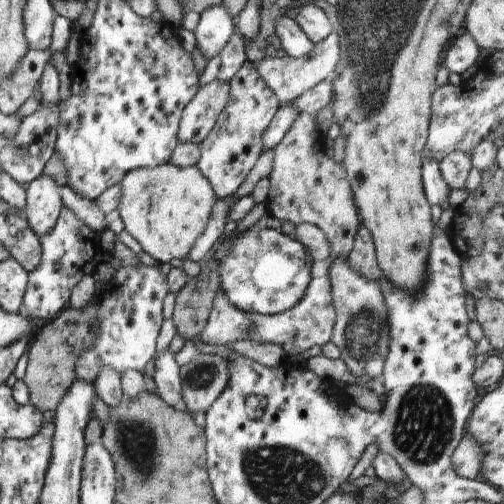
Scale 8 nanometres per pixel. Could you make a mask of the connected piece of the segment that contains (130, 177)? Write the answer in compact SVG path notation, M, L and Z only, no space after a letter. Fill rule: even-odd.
M164 163L154 168L131 170L121 182L118 212L124 230L159 264L172 258L185 260L192 245L204 232L214 203L218 201L210 182L198 167L180 168Z

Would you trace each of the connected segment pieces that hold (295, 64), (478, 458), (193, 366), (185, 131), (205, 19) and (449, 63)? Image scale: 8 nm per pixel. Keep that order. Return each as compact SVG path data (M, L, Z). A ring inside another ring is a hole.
M333 30L323 41L313 43L312 50L307 57L296 58L288 55L283 58L265 57L259 63L254 64L264 82L284 105L291 103L297 96L315 87L319 82L328 79L339 63L340 53L339 36Z
M467 433L452 452L450 459L452 459L452 469L456 475L474 480L481 474L485 454L481 444L474 436Z
M200 353L179 368L181 395L191 414L205 414L223 393L230 378L229 359Z
M210 81L199 87L196 96L184 107L177 130L179 142L199 145L214 128L216 119L228 104L229 84Z
M225 6L206 9L193 30L196 49L201 51L207 62L222 52L228 39L237 32L236 18L231 18Z
M461 32L446 48L442 60L442 67L451 72L462 74L475 64L480 54L480 48L468 32Z

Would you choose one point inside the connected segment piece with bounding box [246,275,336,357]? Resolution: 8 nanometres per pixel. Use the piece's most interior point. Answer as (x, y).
(311, 321)

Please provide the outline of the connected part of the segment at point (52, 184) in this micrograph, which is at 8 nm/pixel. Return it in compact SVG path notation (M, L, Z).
M40 175L25 188L25 207L23 212L38 238L48 234L57 221L63 200L60 186L47 175Z

